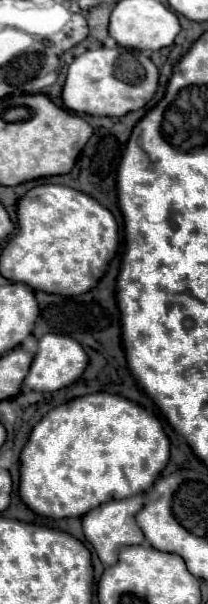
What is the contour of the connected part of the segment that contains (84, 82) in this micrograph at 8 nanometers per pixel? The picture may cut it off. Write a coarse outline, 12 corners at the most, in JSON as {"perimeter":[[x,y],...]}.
{"perimeter":[[117,48],[87,50],[73,60],[64,107],[91,116],[125,116],[157,92],[149,80],[115,78]]}

